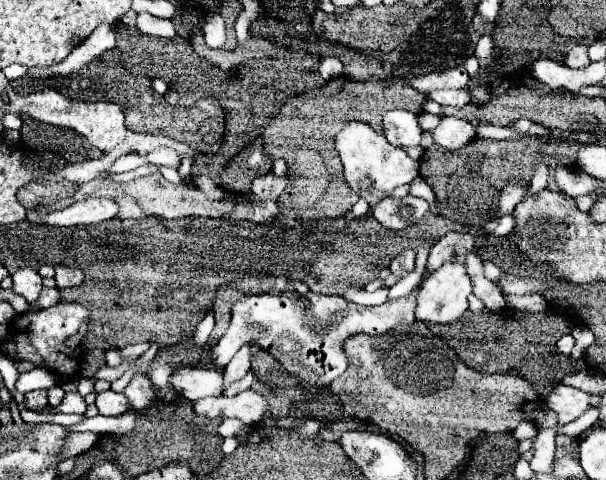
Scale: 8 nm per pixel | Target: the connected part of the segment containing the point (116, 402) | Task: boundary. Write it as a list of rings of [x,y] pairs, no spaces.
[[[106,390],[96,394],[96,406],[102,416],[120,416],[128,410],[128,400],[124,394],[116,394],[114,390]]]

